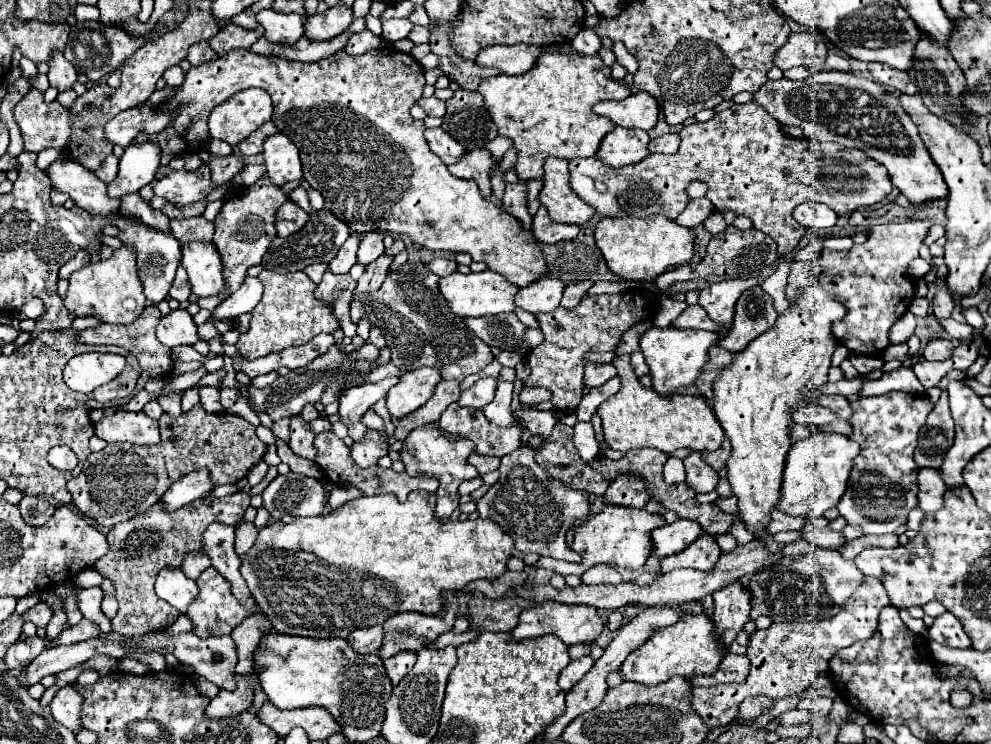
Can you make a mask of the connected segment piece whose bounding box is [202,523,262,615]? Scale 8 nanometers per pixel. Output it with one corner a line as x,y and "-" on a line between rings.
212,523
202,534
202,551
212,560
212,567
230,581
232,595
238,603
242,603
250,615
260,615
262,611
240,575
240,557
234,551
234,541
235,526

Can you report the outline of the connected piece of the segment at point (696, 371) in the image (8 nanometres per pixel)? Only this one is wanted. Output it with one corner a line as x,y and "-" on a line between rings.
676,325
668,327
650,327
642,333
640,351
644,353
646,365
652,377
652,389
660,395
674,395
678,387
692,385
700,375
700,369
708,361
708,349
718,343
718,335
714,331
702,329
680,329

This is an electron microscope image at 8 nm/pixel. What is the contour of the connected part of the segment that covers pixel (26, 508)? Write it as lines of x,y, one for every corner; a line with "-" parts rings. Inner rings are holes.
24,497
18,507
22,513
22,519
28,525
44,525
54,513
54,505
50,505
46,499
40,499
40,497

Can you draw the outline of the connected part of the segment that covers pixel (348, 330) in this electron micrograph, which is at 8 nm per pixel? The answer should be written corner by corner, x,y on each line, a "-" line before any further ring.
326,269
324,279
320,281
314,293
318,295
318,299
330,303
334,315
338,315
342,323
342,331
350,339
356,335
356,323
352,323
350,319
350,301
352,301
354,289
356,289
356,281
350,275
334,275
330,269

